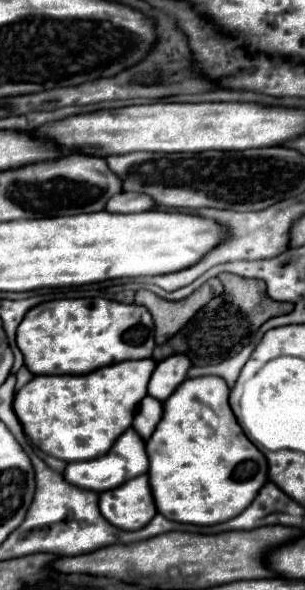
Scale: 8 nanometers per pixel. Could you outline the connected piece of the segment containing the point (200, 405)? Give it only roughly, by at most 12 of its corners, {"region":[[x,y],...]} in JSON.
{"region":[[219,376],[187,378],[147,440],[157,510],[213,526],[267,482]]}

